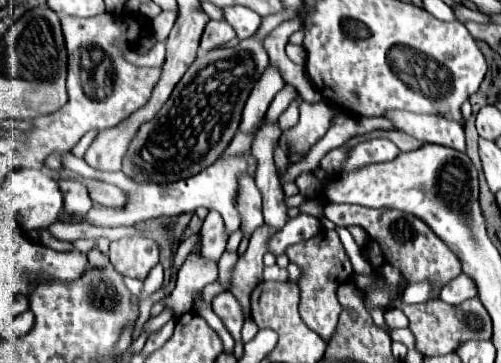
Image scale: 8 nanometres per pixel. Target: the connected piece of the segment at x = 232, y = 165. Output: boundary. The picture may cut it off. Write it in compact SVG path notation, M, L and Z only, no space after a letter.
M64 153L62 155L62 167L64 169L72 169L82 177L96 177L100 181L108 181L112 185L118 185L120 189L124 189L128 193L128 205L124 209L112 209L112 211L96 211L90 209L88 215L80 217L80 215L66 215L66 211L60 213L60 221L70 221L70 223L90 223L90 225L98 225L98 227L118 227L118 225L134 225L152 217L172 217L172 215L180 215L180 213L194 213L198 207L206 207L206 209L214 209L222 215L228 233L236 231L238 225L238 209L236 209L236 195L240 189L240 177L242 175L252 175L256 173L256 157L252 153L244 153L244 155L224 155L220 157L212 167L206 167L204 171L200 171L200 175L192 175L192 179L182 179L180 183L166 183L166 185L156 185L156 183L132 183L128 177L124 177L124 173L100 173L100 171L92 171L92 167L88 167L88 163L84 163L84 159L76 159L72 153Z

